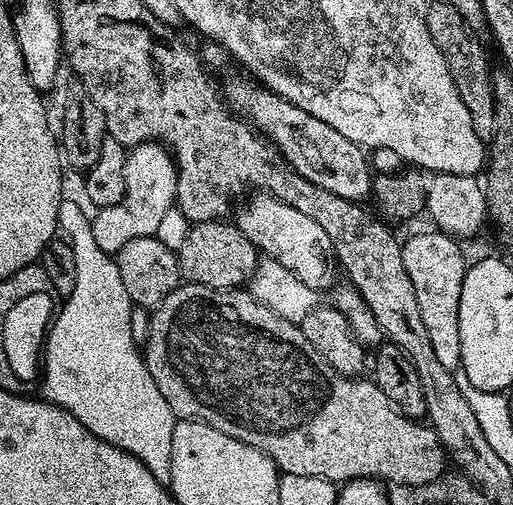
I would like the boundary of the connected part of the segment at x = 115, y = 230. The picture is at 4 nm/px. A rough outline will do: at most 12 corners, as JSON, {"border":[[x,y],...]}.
{"border":[[158,142],[124,157],[124,196],[91,216],[98,249],[155,235],[176,202]]}

